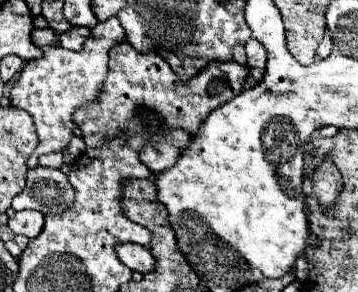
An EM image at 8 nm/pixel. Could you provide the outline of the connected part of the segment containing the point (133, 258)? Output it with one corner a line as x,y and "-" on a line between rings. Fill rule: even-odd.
120,243
116,247
116,253
120,257
120,261
130,267
132,271
138,271
142,275
154,271
156,263
154,263
154,255
150,253
148,247
136,245
136,243

